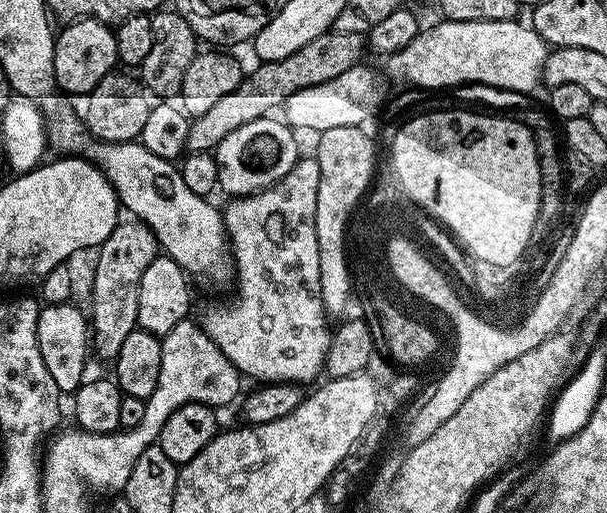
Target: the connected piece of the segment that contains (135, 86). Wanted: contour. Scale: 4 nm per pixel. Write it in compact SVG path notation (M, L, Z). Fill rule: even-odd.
M118 74L106 75L86 95L73 96L72 106L93 138L104 143L133 143L141 136L148 122L152 99L141 82L130 76L133 74Z

